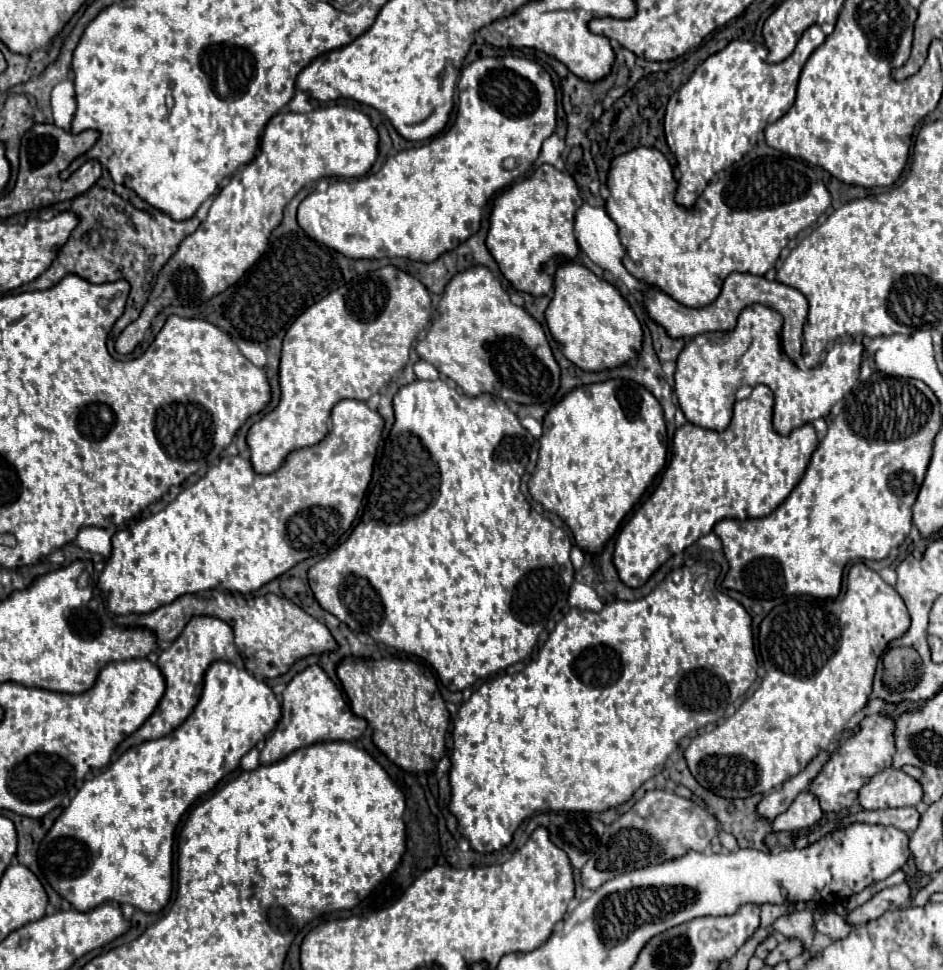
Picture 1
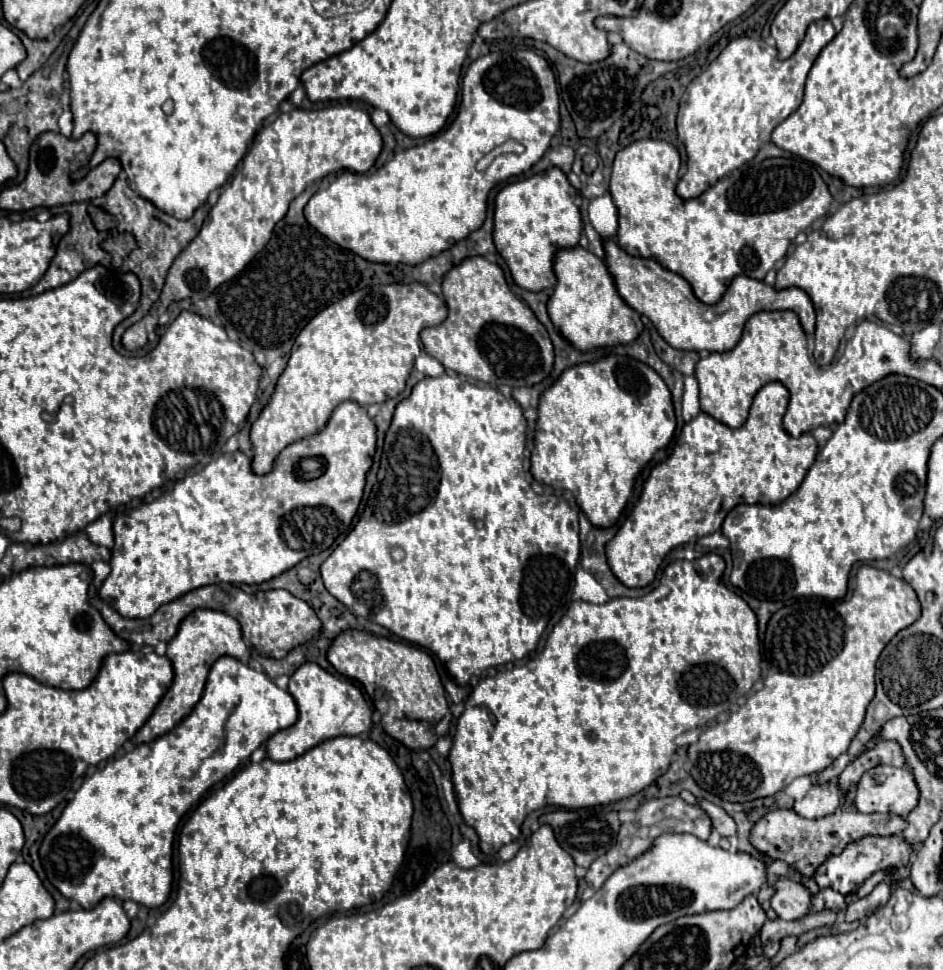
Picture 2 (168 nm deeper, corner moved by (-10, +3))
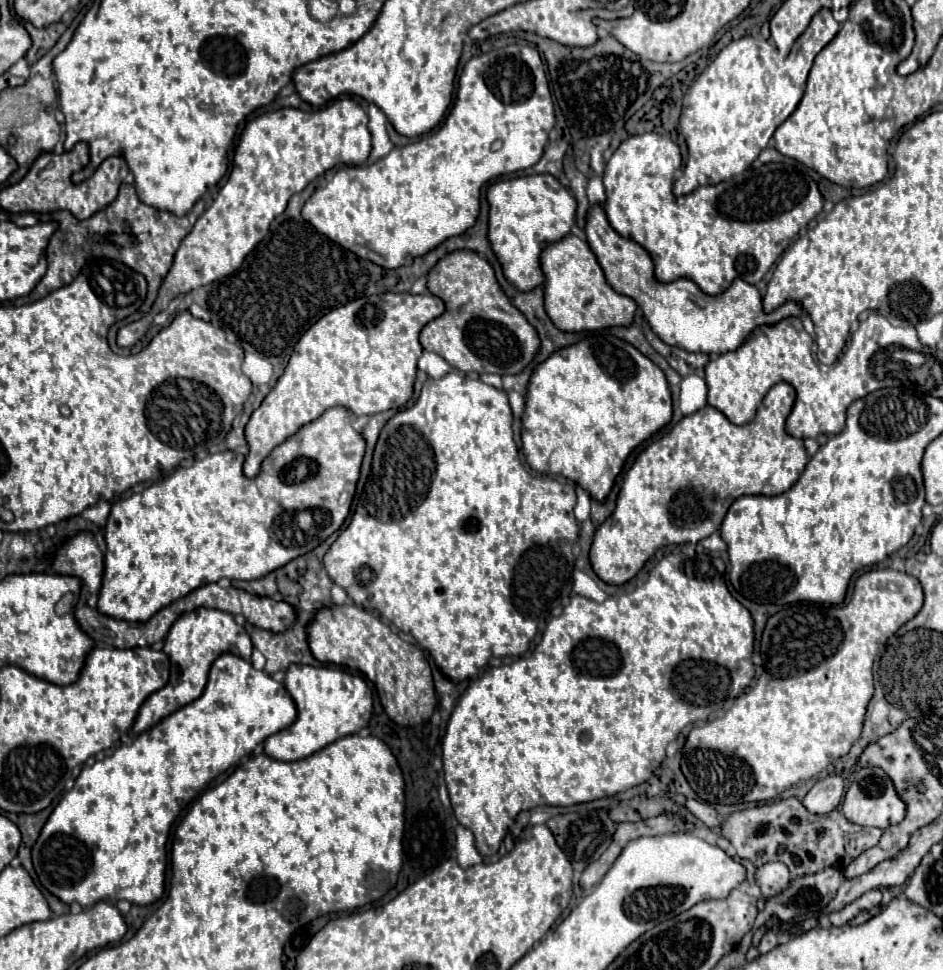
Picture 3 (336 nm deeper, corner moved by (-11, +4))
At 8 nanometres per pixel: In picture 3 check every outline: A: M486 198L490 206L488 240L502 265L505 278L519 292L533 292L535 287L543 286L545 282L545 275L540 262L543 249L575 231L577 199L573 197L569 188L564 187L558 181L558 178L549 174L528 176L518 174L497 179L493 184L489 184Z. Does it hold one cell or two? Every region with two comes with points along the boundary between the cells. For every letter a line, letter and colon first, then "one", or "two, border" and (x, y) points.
A: one

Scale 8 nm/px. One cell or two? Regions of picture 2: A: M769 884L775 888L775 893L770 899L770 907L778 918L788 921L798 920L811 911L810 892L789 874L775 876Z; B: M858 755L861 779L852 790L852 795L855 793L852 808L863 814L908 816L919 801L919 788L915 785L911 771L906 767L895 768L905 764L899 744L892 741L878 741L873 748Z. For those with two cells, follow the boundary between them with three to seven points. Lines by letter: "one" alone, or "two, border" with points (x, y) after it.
A: one
B: two, border (894, 766), (887, 764), (875, 765), (862, 776)

